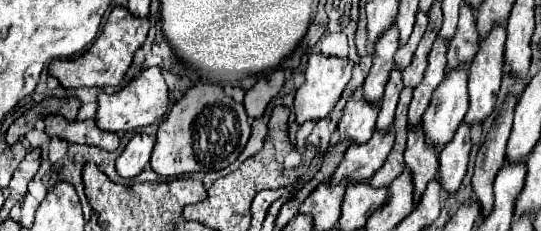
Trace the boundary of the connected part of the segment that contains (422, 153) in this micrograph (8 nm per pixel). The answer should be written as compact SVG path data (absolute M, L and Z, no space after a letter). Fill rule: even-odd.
M420 127L410 129L408 133L408 145L404 151L406 167L412 173L414 181L414 205L420 203L420 197L428 185L438 173L438 155L436 149L430 149L424 141L424 133Z

